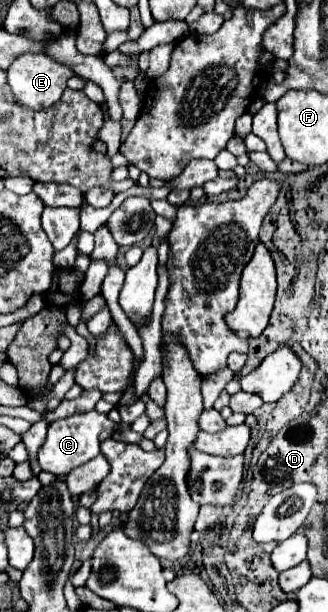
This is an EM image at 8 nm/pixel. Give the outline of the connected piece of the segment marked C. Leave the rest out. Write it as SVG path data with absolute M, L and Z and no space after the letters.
M95 410L55 420L53 424L49 424L47 440L39 450L37 460L39 460L41 470L51 472L55 476L67 476L77 466L83 466L85 462L99 456L99 434L103 430L115 430L115 428L117 428L117 424L113 420L109 420L107 414L99 414Z

